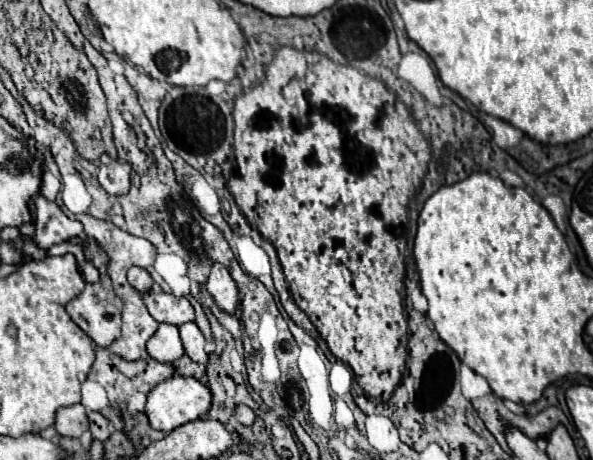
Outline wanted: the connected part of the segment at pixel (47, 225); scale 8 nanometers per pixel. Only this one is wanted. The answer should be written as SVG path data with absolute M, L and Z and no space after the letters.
M36 196L36 198L34 198L34 204L36 204L36 234L34 234L34 240L36 240L36 244L38 244L40 248L48 250L50 246L54 246L54 244L58 244L58 242L68 242L70 238L82 238L82 240L86 240L86 244L84 244L84 256L86 256L86 260L92 260L92 258L94 258L96 248L92 248L92 244L88 242L88 236L84 234L82 224L80 224L78 220L68 218L68 216L60 210L60 206L58 206L56 202L46 200L44 196Z

